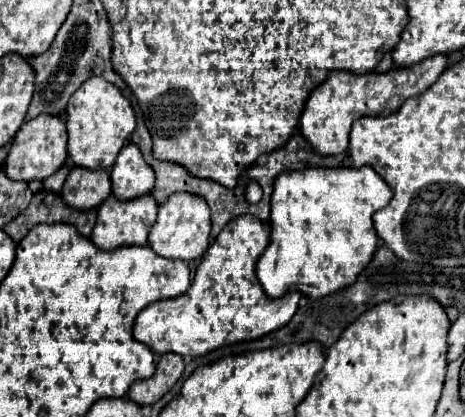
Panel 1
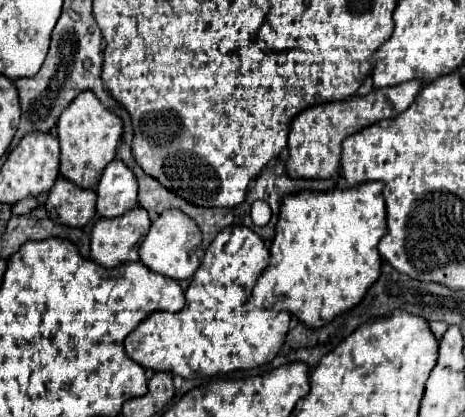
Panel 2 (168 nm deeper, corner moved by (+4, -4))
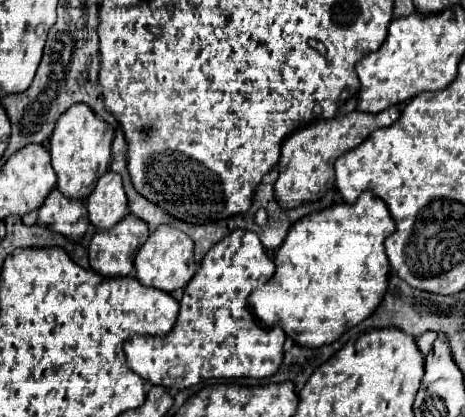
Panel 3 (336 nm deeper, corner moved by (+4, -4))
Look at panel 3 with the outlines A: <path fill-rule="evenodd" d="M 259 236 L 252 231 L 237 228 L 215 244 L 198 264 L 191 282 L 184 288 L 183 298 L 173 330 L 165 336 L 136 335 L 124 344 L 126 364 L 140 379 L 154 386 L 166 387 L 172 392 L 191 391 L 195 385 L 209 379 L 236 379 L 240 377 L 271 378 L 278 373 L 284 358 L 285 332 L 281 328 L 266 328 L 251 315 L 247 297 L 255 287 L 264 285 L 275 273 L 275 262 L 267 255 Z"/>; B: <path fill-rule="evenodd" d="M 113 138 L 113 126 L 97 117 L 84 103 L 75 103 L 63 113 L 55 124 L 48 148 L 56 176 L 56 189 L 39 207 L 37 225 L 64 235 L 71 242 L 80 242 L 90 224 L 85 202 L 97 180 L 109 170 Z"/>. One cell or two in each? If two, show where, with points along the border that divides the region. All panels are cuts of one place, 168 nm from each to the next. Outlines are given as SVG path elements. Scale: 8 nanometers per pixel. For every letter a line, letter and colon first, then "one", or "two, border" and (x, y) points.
A: one
B: two, border (56, 189), (68, 198), (76, 198), (84, 203)

